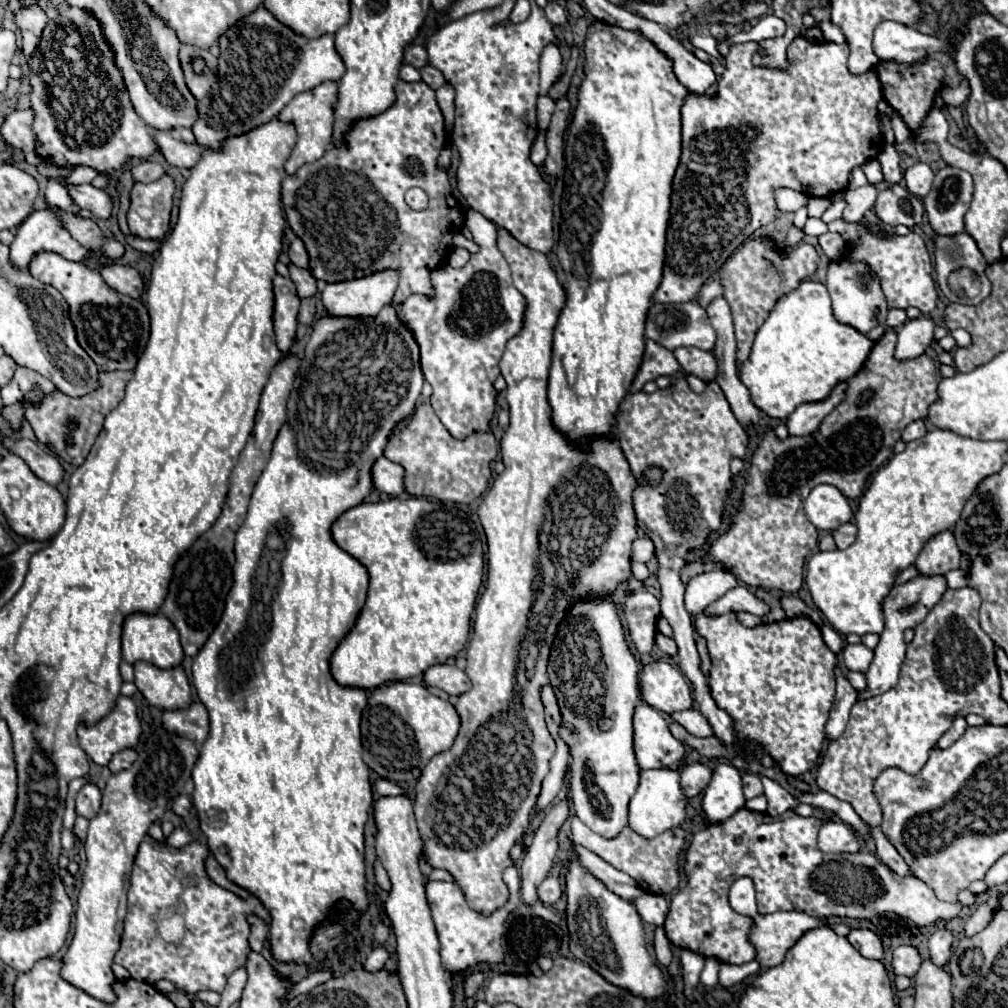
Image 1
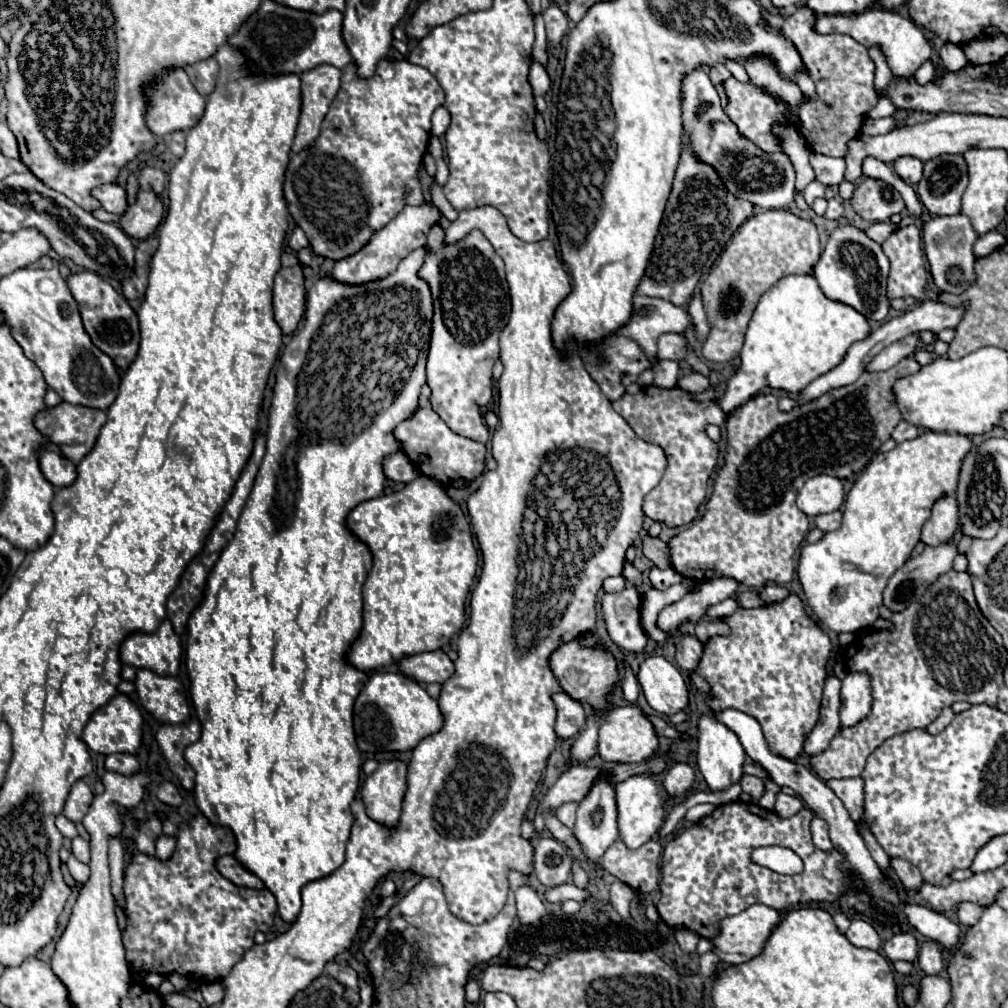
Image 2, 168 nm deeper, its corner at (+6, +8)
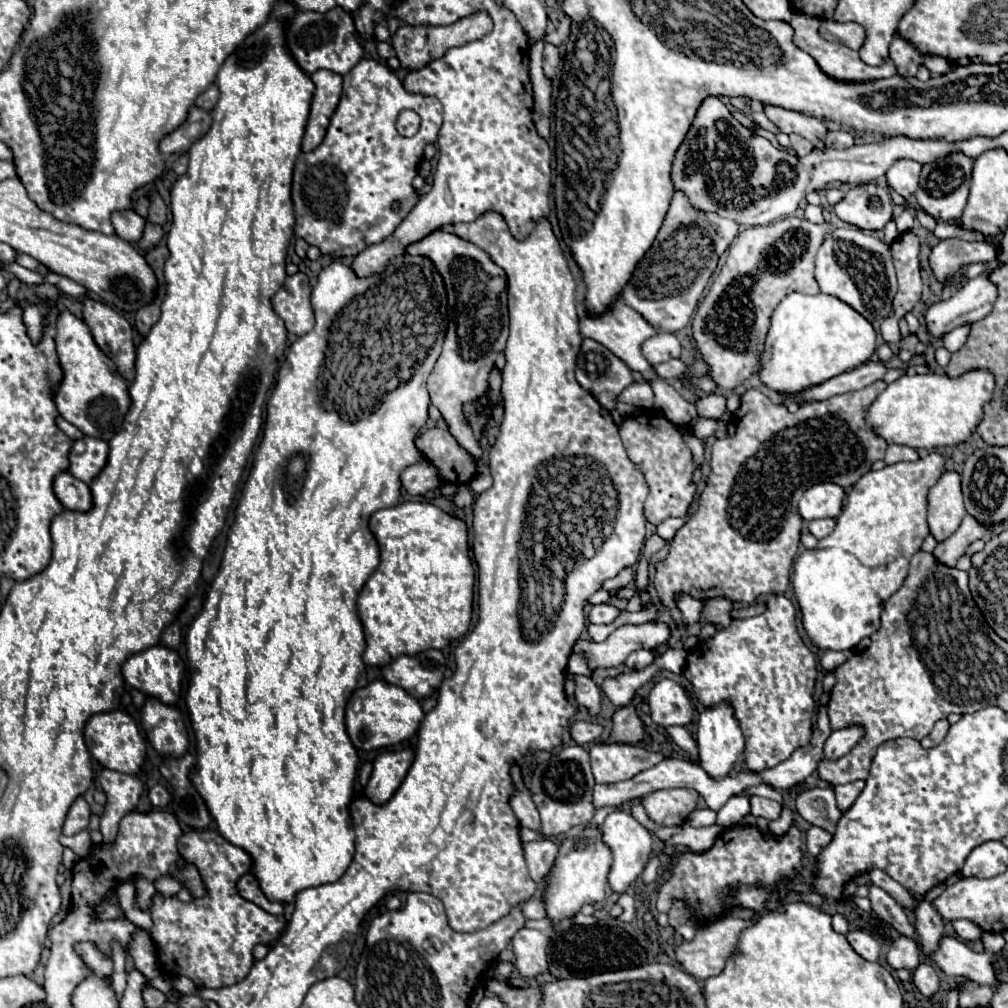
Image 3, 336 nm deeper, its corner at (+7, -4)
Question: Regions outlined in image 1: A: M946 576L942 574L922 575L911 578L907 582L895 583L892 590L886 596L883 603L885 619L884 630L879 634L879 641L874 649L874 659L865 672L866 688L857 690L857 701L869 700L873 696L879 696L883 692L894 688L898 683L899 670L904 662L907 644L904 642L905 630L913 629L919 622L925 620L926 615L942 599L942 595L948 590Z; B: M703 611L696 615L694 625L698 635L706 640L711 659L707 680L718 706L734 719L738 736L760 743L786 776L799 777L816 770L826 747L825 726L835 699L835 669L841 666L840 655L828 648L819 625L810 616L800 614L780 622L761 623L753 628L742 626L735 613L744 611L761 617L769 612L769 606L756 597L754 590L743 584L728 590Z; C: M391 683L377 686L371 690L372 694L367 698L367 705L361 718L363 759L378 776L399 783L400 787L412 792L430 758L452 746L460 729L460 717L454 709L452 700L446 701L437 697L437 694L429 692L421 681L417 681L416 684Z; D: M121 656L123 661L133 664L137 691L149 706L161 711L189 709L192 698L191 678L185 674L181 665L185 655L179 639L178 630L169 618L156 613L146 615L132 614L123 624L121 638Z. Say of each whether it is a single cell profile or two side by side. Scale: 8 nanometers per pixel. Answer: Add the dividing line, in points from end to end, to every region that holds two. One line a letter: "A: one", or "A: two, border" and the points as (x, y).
A: one
B: two, border (734, 613), (721, 613), (716, 616), (703, 614)
C: one
D: two, border (133, 665), (141, 660), (147, 661), (161, 669), (181, 665)

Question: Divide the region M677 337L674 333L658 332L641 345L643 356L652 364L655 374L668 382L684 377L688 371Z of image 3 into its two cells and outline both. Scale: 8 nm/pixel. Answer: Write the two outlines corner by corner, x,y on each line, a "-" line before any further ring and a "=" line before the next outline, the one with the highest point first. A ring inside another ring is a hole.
658,332
655,337
647,338
641,345
644,358
650,364
662,364
673,358
683,358
681,344
677,340
677,334
=
673,358
662,364
654,364
653,370
659,378
663,378
668,382
684,377
684,373
688,371
688,362
683,362
683,358

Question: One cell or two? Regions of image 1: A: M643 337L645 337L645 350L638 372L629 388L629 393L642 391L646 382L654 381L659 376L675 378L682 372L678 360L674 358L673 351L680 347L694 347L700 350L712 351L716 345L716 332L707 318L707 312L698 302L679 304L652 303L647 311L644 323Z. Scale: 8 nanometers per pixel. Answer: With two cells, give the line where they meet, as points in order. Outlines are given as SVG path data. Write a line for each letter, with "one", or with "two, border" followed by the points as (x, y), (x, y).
A: two, border (645, 339), (648, 338), (656, 341), (672, 351)

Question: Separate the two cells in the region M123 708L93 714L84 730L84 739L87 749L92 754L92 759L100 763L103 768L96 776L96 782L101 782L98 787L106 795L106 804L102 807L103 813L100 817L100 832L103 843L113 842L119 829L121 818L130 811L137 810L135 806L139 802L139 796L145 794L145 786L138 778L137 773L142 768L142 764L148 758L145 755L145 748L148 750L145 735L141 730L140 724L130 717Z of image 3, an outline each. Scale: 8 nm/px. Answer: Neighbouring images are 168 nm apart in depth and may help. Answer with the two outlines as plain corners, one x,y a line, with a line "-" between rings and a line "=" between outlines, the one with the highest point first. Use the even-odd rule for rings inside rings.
123,708
93,714
85,725
84,739
92,759
100,763
102,768
137,775
148,758
148,754
145,755
145,748
148,750
148,746
140,724
129,714
=
103,768
96,776
96,782
101,782
98,787
106,795
106,804
102,807
100,817
100,832
103,843
113,842
119,829
121,818
130,811
137,810
139,796
145,794
145,786
137,775
125,774

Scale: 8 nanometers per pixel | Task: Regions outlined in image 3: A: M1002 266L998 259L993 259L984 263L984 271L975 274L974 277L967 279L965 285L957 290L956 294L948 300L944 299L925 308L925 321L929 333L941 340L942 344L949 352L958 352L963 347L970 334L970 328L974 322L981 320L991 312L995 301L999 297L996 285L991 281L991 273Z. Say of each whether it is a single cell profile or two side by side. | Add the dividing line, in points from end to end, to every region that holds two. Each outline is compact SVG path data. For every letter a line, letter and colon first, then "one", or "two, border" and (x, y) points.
A: two, border (971, 324), (957, 325), (945, 333), (941, 339)

